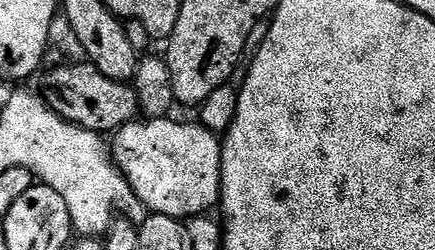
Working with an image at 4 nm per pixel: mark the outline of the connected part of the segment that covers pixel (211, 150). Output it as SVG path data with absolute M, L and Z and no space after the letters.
M169 116L156 118L154 120L142 120L135 119L130 121L124 127L120 127L117 133L113 134L112 137L112 156L114 158L115 165L126 177L127 183L132 187L132 191L143 203L146 205L147 210L150 213L163 213L169 217L177 217L179 219L189 219L192 217L201 217L209 214L210 209L219 204L222 195L222 141L220 140L219 134L212 132L211 129L205 129L200 123L194 123L189 125L186 121L170 121Z

